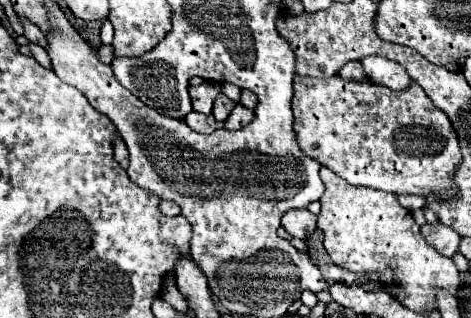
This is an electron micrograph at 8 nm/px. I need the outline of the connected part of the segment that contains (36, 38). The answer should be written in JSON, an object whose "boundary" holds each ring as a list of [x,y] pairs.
{"boundary":[[[21,17],[21,23],[23,23],[23,27],[25,27],[25,37],[27,37],[31,43],[47,49],[47,45],[49,45],[49,43],[47,43],[47,37],[39,31],[39,27],[31,25],[31,23],[29,23],[27,19],[23,19],[23,17]]]}

